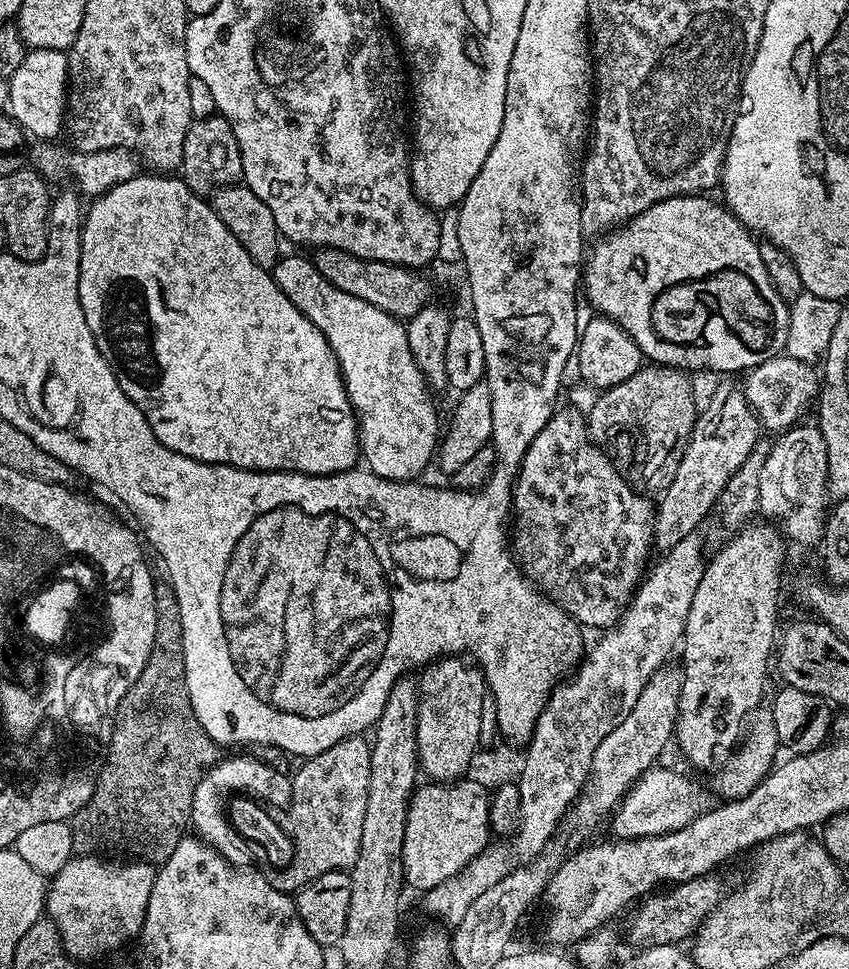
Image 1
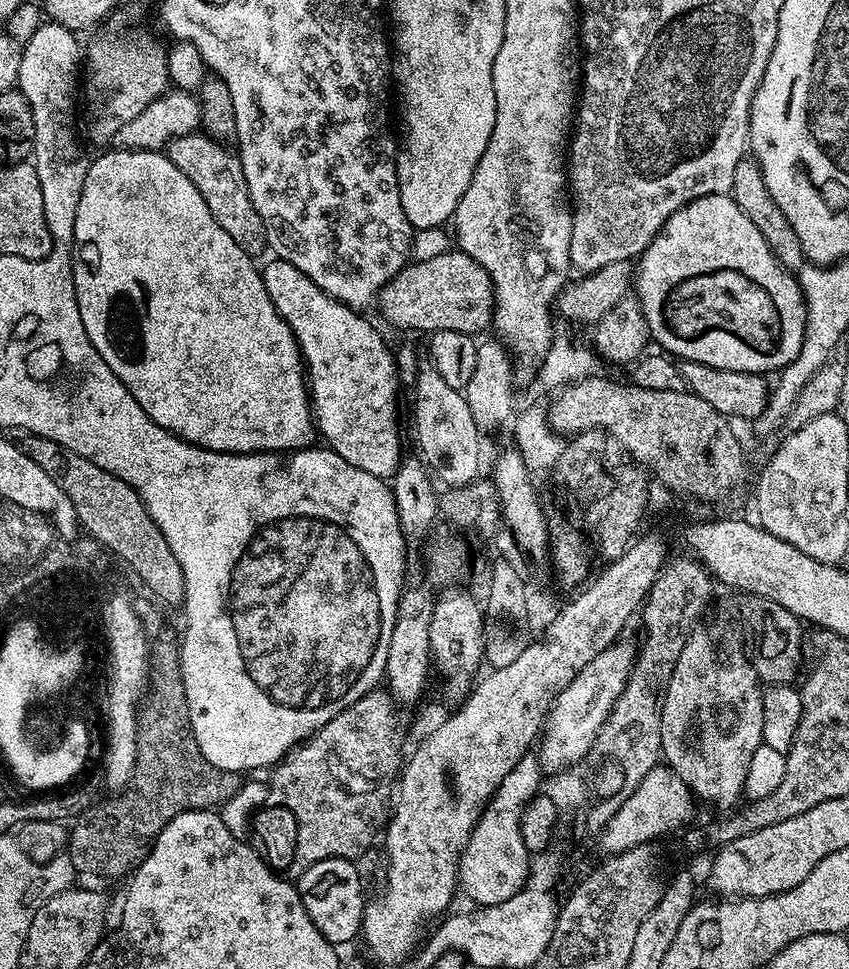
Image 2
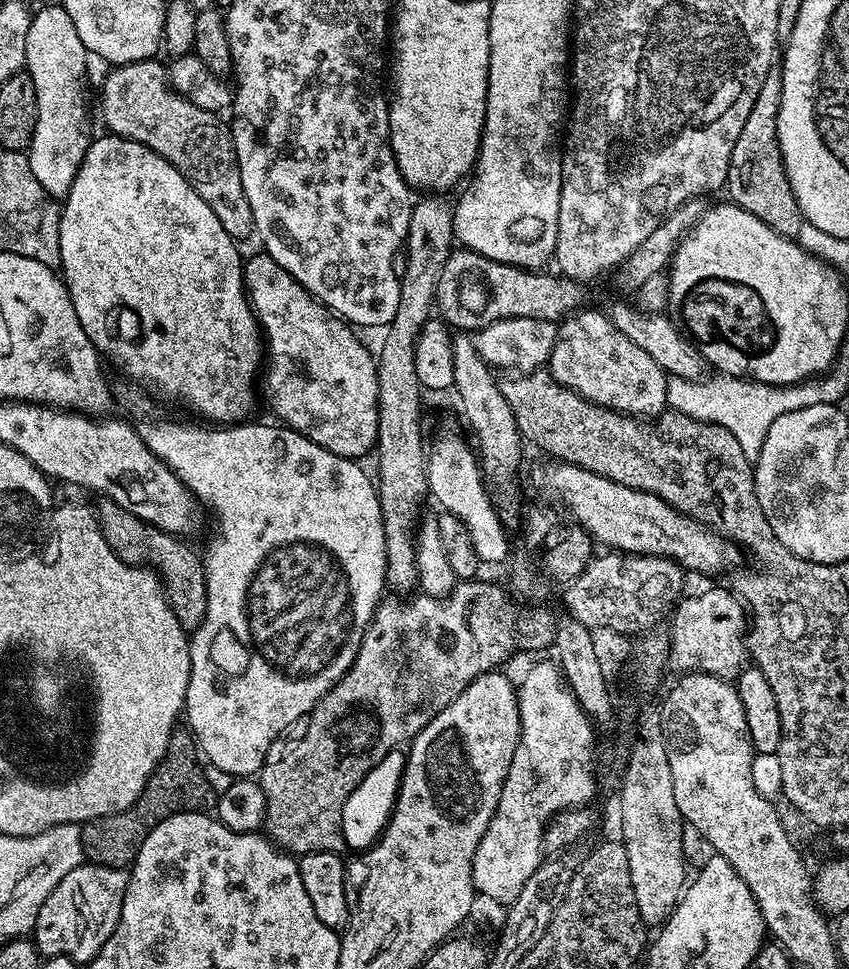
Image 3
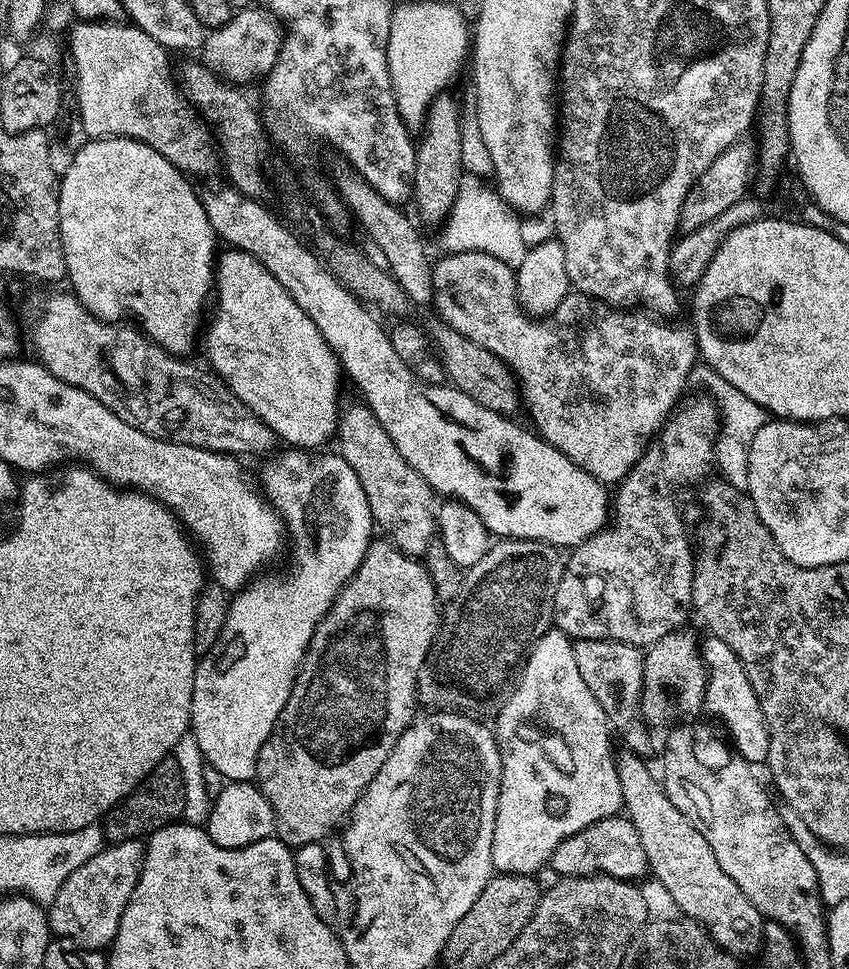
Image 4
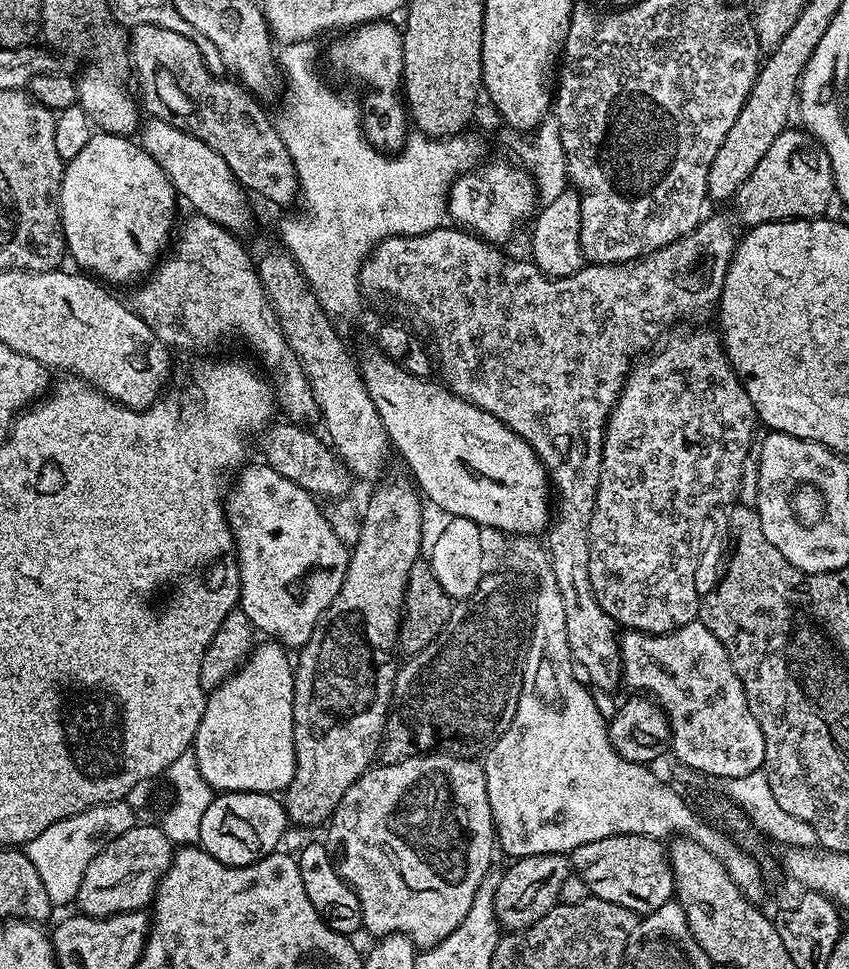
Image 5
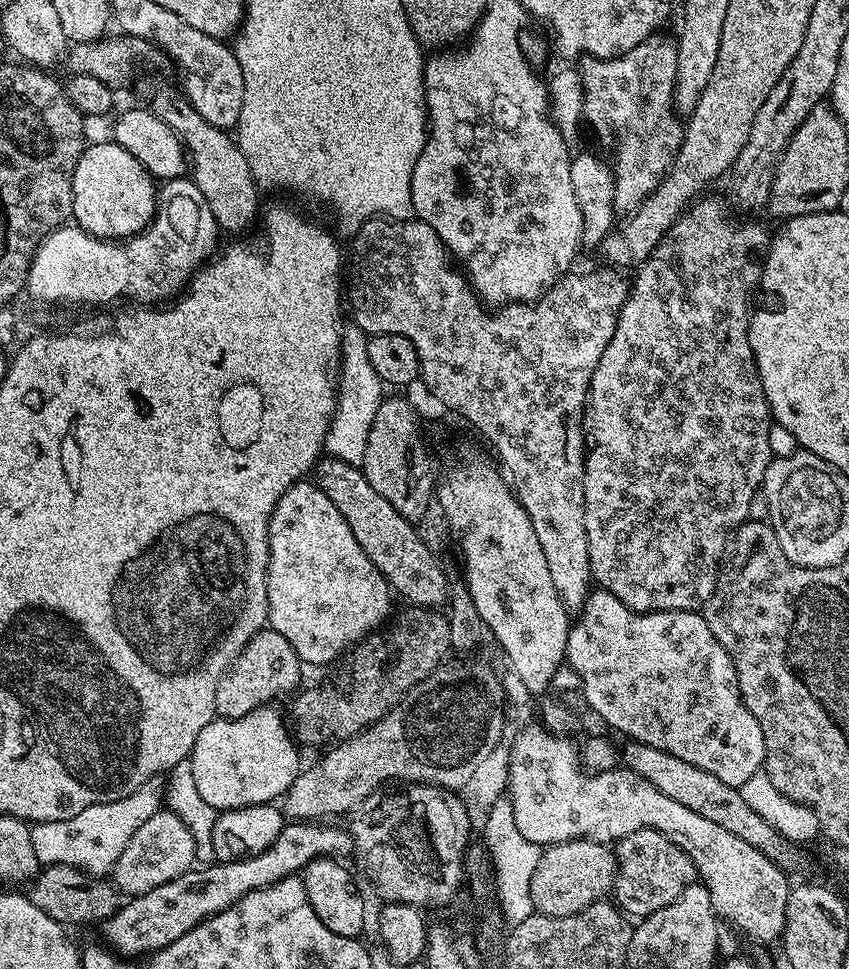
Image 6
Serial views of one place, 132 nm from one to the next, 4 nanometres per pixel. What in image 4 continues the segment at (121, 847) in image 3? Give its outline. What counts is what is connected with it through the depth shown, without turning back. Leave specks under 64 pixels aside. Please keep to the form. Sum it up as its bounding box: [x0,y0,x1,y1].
[102,754,184,844]

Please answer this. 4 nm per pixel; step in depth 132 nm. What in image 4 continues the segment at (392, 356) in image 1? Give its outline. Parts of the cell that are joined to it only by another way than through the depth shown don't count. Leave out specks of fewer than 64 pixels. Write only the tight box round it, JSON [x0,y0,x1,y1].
[202,250,342,450]

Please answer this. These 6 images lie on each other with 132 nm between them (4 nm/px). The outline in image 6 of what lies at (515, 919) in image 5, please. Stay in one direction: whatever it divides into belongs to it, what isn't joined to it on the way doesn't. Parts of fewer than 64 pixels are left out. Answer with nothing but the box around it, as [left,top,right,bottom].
[530,840,616,916]

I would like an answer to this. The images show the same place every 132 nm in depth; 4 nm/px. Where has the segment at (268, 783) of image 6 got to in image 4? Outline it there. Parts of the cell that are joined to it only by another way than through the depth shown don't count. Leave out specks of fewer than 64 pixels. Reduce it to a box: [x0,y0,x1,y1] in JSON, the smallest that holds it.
[190,447,374,782]

